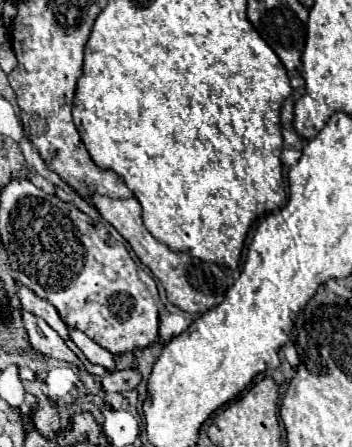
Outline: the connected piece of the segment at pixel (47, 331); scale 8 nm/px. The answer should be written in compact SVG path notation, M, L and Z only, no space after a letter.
M22 309L22 321L28 331L28 341L34 345L34 349L38 349L40 353L44 353L48 357L54 357L54 359L60 359L66 363L74 363L80 369L84 369L80 359L68 349L64 339L50 325L44 325L44 321L40 321L40 317L32 317L32 313Z

